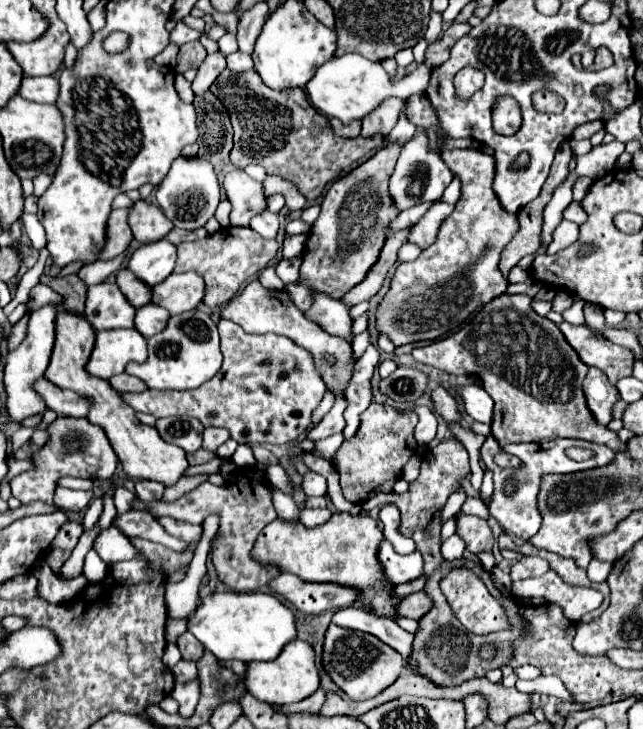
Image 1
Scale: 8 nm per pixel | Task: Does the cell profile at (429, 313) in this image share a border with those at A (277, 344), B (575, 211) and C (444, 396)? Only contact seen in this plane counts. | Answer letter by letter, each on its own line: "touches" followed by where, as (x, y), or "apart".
A: apart
B: apart
C: apart

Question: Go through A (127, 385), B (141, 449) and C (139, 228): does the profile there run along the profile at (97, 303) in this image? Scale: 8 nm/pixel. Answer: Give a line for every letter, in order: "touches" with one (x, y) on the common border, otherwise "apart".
A: apart
B: touches (90, 324)
C: apart

